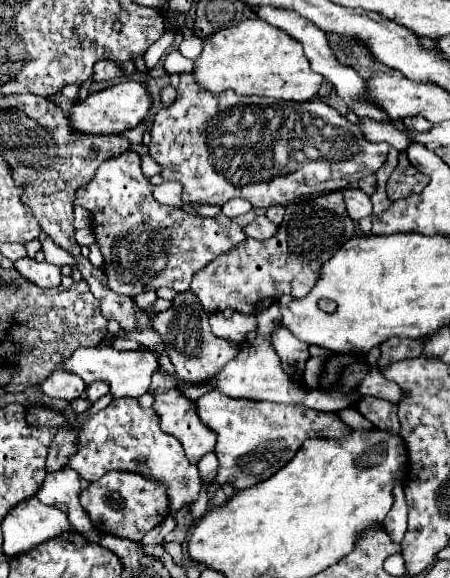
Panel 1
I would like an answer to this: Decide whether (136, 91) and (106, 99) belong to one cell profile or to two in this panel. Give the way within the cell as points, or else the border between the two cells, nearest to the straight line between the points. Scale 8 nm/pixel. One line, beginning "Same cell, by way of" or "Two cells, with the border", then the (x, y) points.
Same cell, by way of (122, 101)

